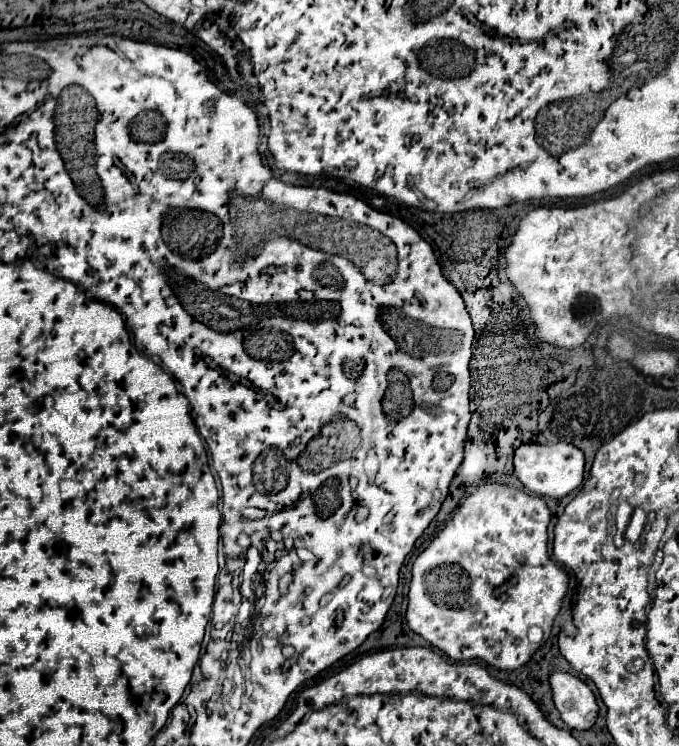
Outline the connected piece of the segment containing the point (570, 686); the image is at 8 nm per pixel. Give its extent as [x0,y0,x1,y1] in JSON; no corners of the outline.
[548,670,598,730]

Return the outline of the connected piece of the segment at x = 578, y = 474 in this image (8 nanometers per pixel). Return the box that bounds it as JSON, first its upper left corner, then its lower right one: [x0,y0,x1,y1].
[514,442,584,498]

